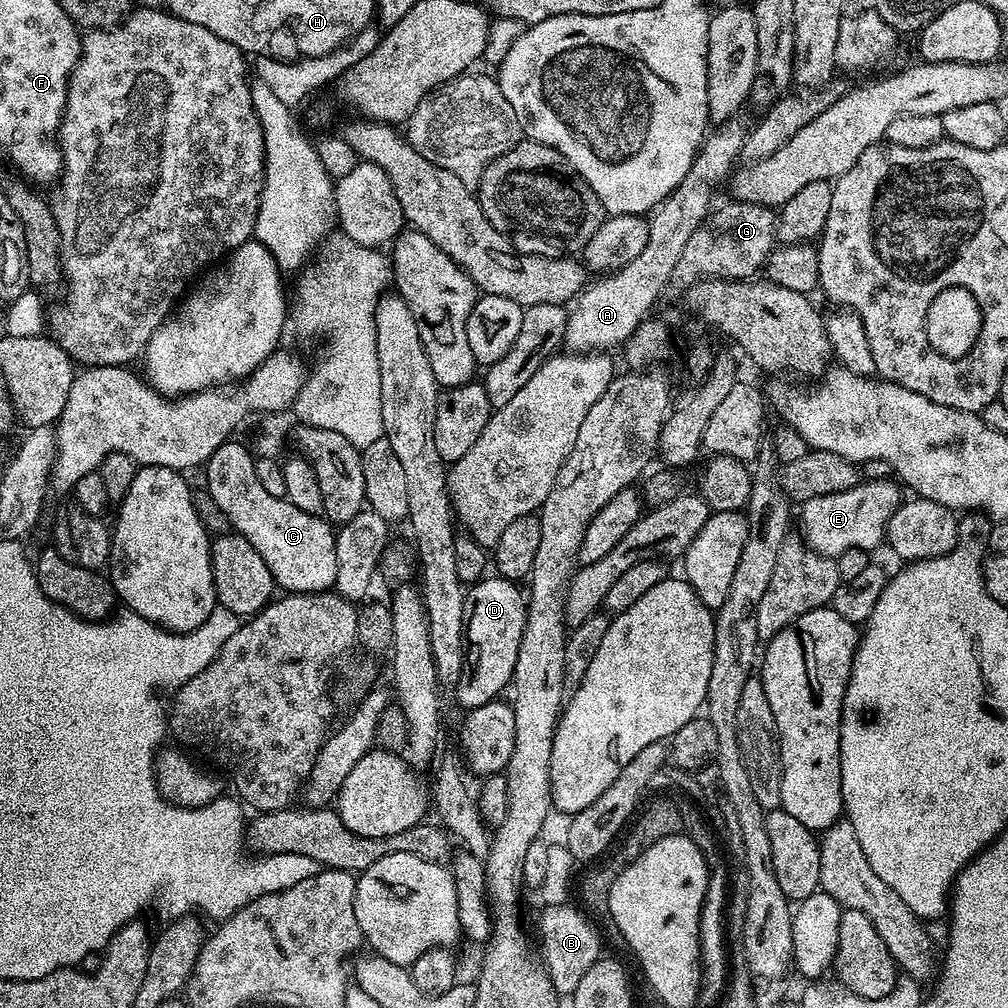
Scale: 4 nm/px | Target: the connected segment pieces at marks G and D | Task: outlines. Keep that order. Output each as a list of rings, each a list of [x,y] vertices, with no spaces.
[[[728,202],[724,216],[709,215],[698,230],[690,234],[690,242],[686,242],[686,250],[682,250],[682,258],[678,258],[678,266],[674,266],[674,274],[670,274],[663,295],[683,297],[689,286],[705,278],[742,280],[755,277],[759,273],[756,271],[767,265],[768,256],[777,247],[777,219],[773,209],[760,204]]]
[[[492,574],[467,589],[464,598],[464,639],[468,643],[466,663],[454,689],[464,710],[497,699],[500,691],[513,683],[527,617],[526,596],[519,583]]]

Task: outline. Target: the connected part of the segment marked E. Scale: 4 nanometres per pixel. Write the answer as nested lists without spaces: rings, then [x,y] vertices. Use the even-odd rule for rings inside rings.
[[[895,479],[867,480],[854,485],[850,490],[810,498],[802,504],[799,509],[800,524],[804,527],[804,536],[808,539],[807,547],[811,551],[820,556],[835,558],[851,548],[860,548],[863,552],[871,553],[872,548],[885,543],[890,518],[902,503],[901,485]]]

